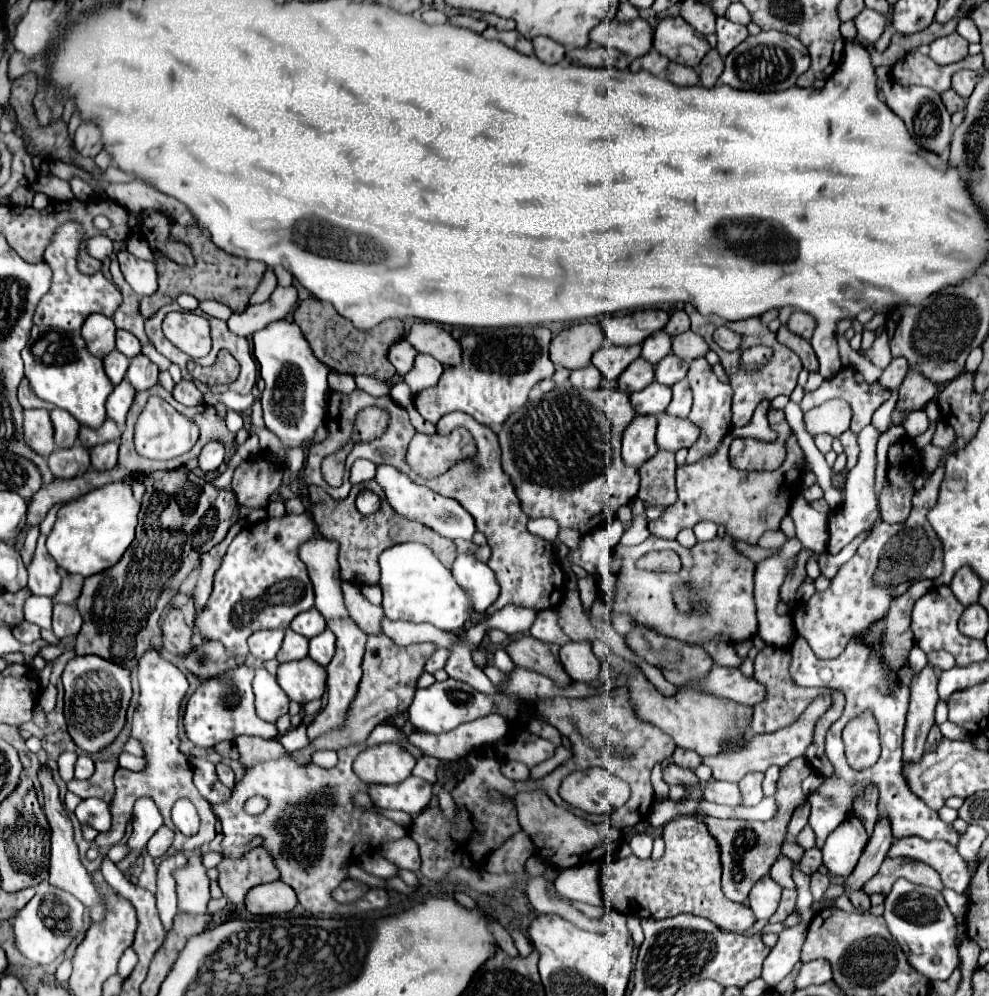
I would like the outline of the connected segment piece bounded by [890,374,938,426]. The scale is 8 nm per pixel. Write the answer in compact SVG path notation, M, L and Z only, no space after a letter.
M908 374L900 386L900 396L898 396L896 408L890 416L890 426L902 424L910 412L922 410L924 404L928 404L936 392L938 392L938 388L930 386L930 382L926 382L926 378L922 378L918 374Z

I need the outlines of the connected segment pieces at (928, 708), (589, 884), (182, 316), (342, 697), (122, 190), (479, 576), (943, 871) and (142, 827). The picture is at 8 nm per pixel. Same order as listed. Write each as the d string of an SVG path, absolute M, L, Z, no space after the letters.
M928 664L918 678L912 678L910 690L910 708L906 718L906 730L904 730L904 754L902 762L918 762L924 756L926 750L926 736L928 730L934 726L934 708L938 702L936 692L938 676L934 674L932 666Z
M590 862L586 866L574 866L564 870L556 878L556 892L564 898L602 906L602 890L598 890L600 864Z
M170 312L164 318L164 336L190 356L206 356L210 352L208 320L192 312Z
M334 618L328 622L328 628L334 632L336 636L336 654L332 658L332 662L326 666L326 688L328 688L328 704L326 708L314 718L314 722L308 726L308 738L316 738L336 726L342 724L344 714L358 690L358 682L362 676L362 656L364 656L364 644L366 644L366 634L358 628L358 624L352 618Z
M134 180L128 184L110 184L106 188L106 194L110 200L114 200L116 204L120 204L122 208L126 208L130 212L154 208L154 210L162 210L164 214L170 214L174 218L174 222L178 222L182 226L192 224L192 214L182 202L152 188L146 182Z
M458 554L452 564L452 574L466 592L472 610L478 614L484 614L486 608L492 606L500 594L494 572L472 554Z
M902 838L892 844L888 856L908 856L932 866L940 874L944 888L952 888L958 894L962 894L964 886L970 882L970 870L966 862L960 858L956 848L942 840L924 842L922 838Z
M138 798L136 800L134 812L132 812L132 826L134 826L134 832L128 840L128 846L132 848L132 854L116 864L122 872L128 872L134 866L140 850L146 846L150 836L162 826L162 814L150 798Z

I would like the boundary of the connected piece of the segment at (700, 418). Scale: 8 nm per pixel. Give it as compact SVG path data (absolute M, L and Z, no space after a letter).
M698 358L698 360L690 362L690 370L688 370L686 380L690 382L690 388L692 388L692 394L694 394L694 404L692 404L692 410L688 414L688 420L700 430L700 436L688 448L688 458L686 458L688 464L694 464L694 462L698 462L698 460L702 460L706 456L712 456L718 450L718 446L724 440L724 436L728 434L728 430L730 430L732 388L716 378L716 374L712 372L710 364L706 362L706 358Z

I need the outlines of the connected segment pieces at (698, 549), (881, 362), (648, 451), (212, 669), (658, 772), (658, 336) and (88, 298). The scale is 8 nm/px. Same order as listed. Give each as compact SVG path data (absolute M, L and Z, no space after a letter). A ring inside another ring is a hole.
M648 536L638 546L618 546L616 556L622 560L622 568L618 574L614 600L610 606L612 610L618 610L622 614L630 614L632 618L638 618L638 624L652 628L658 634L664 634L664 636L670 636L676 640L684 640L684 642L706 642L706 640L722 638L726 642L738 644L746 638L756 636L756 632L758 632L756 604L754 604L754 570L756 570L756 564L752 560L748 560L746 556L742 556L732 546L730 536L714 538L710 542L696 542L692 548L684 548L676 540L664 540L658 536ZM652 550L674 550L682 560L682 568L676 574L672 574L672 572L650 572L650 570L636 568L636 560L642 558L644 554L652 552ZM674 582L690 582L696 588L696 600L698 600L698 606L702 606L702 610L698 610L698 614L682 614L682 612L674 610L674 602L672 602L672 594L670 594L670 590L674 588Z
M880 326L874 330L876 338L874 338L874 344L868 348L868 350L858 350L864 358L868 358L874 366L878 368L886 368L890 362L892 362L892 354L890 354L890 346L888 346L888 336L886 336L886 330Z
M636 416L634 422L626 428L626 434L622 438L622 460L628 466L642 466L646 460L650 460L656 452L656 418L654 416Z
M194 632L196 650L182 658L182 668L194 672L198 678L210 678L230 666L236 666L236 660L226 654L226 648L220 642L206 642Z
M660 764L652 770L652 786L654 786L654 790L656 790L656 800L658 802L664 802L664 800L668 800L668 784L662 780L662 768L660 768Z
M658 330L650 338L646 338L646 342L642 344L642 358L656 364L670 354L670 346L672 346L670 336L664 330Z
M66 222L54 236L52 244L46 248L44 252L44 262L48 262L52 270L52 288L50 292L38 302L36 312L34 312L34 324L38 326L54 326L54 328L62 328L62 330L80 330L80 326L84 324L84 320L90 314L104 314L104 316L112 316L118 306L122 304L122 294L120 290L110 284L102 272L96 272L92 276L86 276L82 272L78 272L76 268L76 254L78 254L78 246L84 238L84 230L74 224L74 222Z

